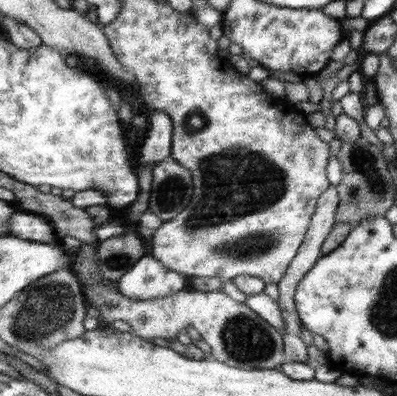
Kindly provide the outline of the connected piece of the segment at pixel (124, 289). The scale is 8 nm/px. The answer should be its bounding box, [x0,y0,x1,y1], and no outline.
[117,253,188,302]

